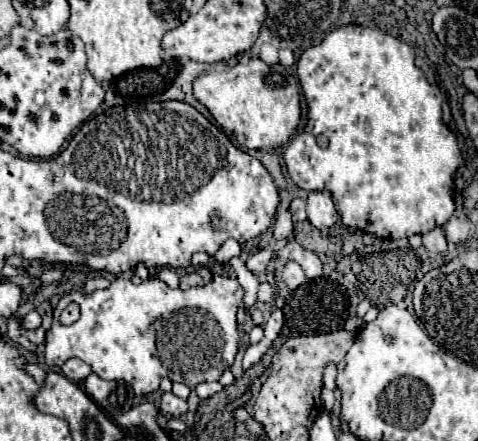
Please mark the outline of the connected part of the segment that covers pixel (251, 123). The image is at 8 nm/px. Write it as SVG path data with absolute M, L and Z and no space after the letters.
M259 57L239 61L225 73L207 71L193 81L193 97L203 103L221 129L243 149L281 147L301 121L299 89L295 77L283 65L267 65Z

